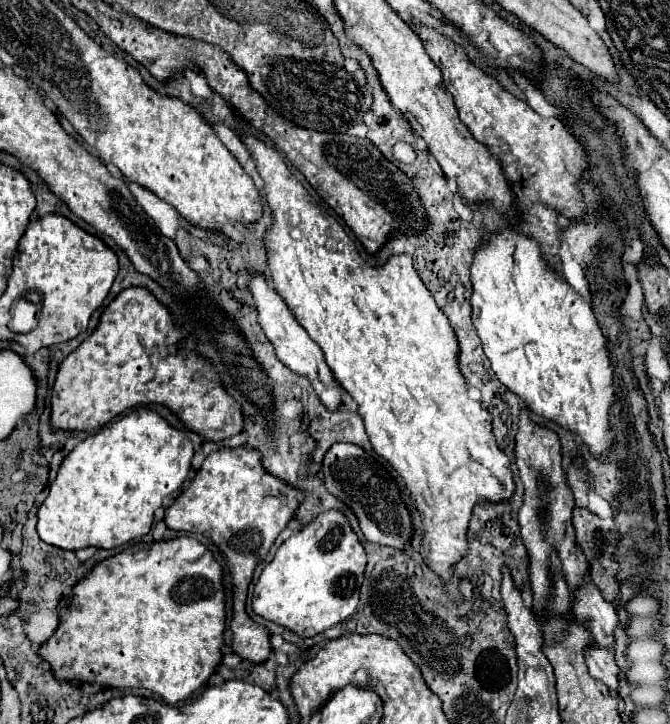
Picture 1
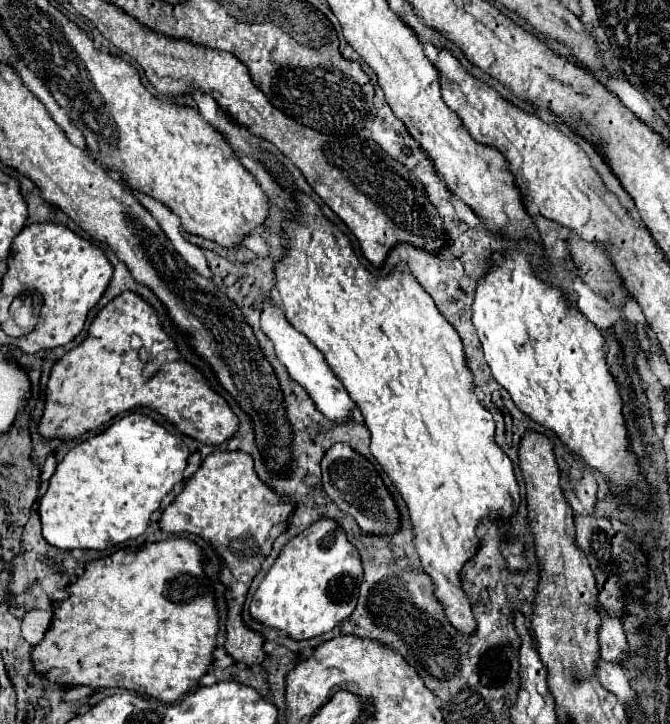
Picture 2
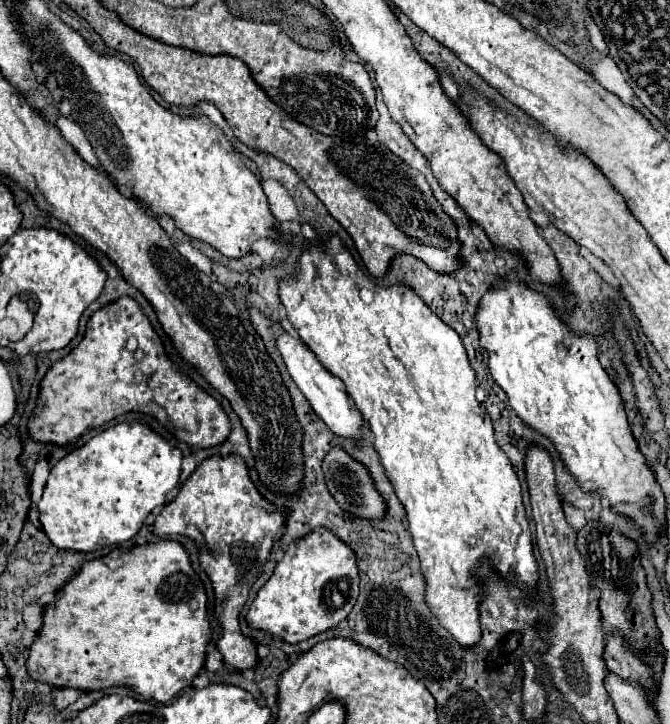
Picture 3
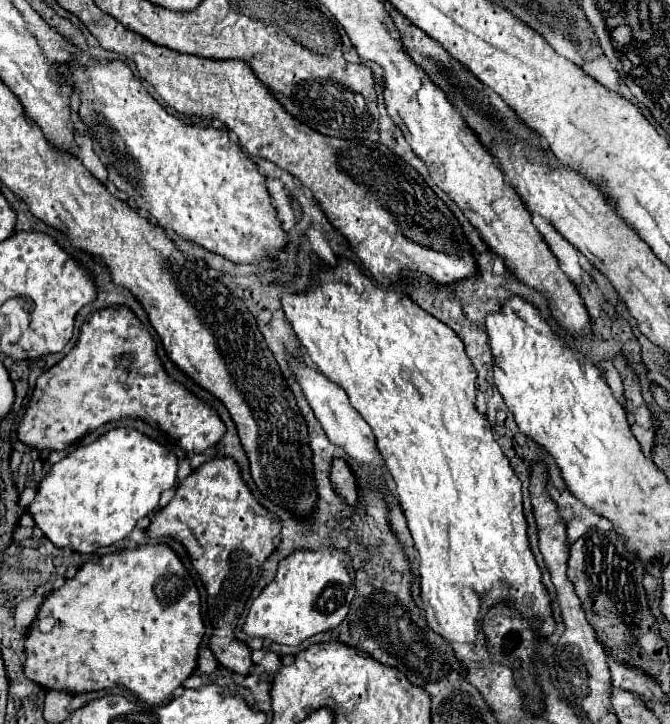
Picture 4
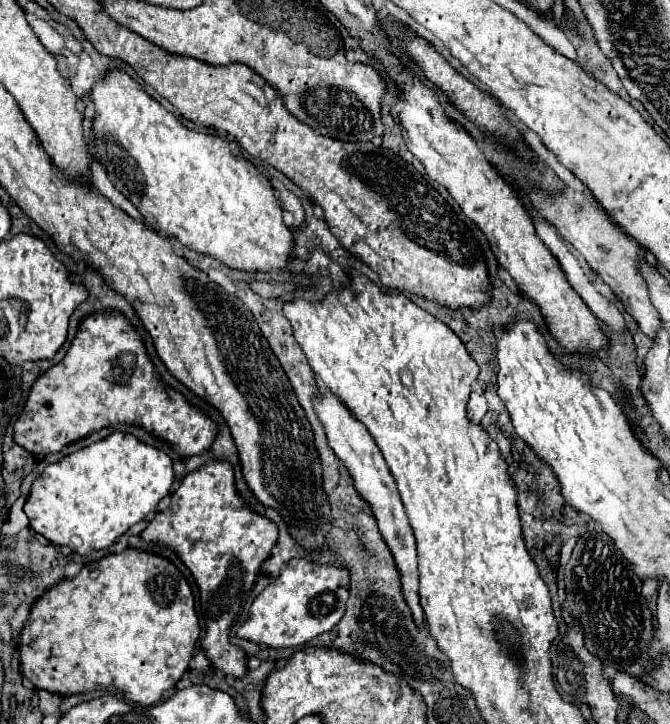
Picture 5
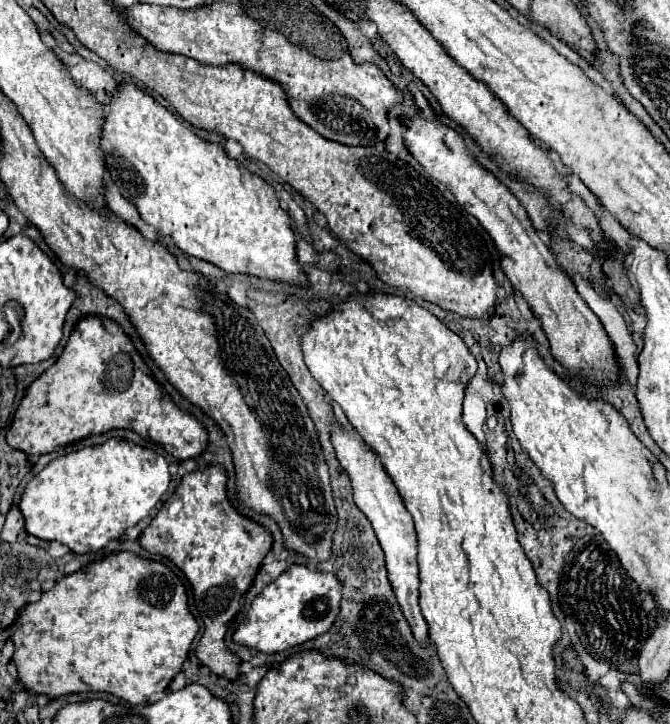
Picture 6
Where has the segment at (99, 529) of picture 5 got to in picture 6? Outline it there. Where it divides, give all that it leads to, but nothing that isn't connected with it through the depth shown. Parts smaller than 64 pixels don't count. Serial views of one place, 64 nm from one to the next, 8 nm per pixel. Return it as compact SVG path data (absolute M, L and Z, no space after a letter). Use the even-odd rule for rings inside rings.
M108 438L104 444L82 448L52 460L26 484L20 500L20 510L24 514L28 534L42 540L56 540L60 544L66 544L76 554L88 554L102 550L110 540L120 538L126 528L150 516L150 512L168 492L170 480L172 476L168 472L168 460L164 456L130 440Z

